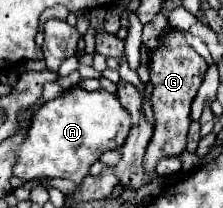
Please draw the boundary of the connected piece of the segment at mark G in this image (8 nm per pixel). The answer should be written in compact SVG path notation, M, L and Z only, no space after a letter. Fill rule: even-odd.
M169 30L159 36L157 50L151 52L151 102L153 102L153 112L155 112L155 132L153 138L145 150L145 172L153 172L153 166L157 164L157 158L165 156L181 156L185 150L185 136L189 130L191 120L191 104L193 98L203 82L203 76L207 72L205 60L187 44L185 32L181 30Z

